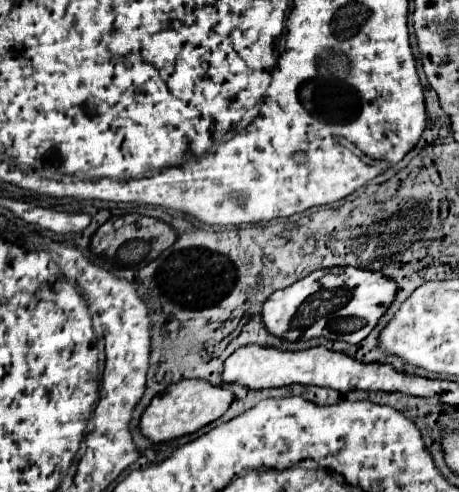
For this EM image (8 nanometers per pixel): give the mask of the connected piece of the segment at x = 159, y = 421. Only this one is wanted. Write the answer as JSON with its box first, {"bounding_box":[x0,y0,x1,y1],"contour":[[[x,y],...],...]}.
{"bounding_box":[141,379,235,443],"contour":[[[187,379],[181,383],[169,385],[161,395],[153,397],[151,405],[145,409],[141,417],[141,433],[155,443],[197,433],[201,427],[219,419],[229,409],[233,399],[235,399],[233,391],[203,379]]]}

